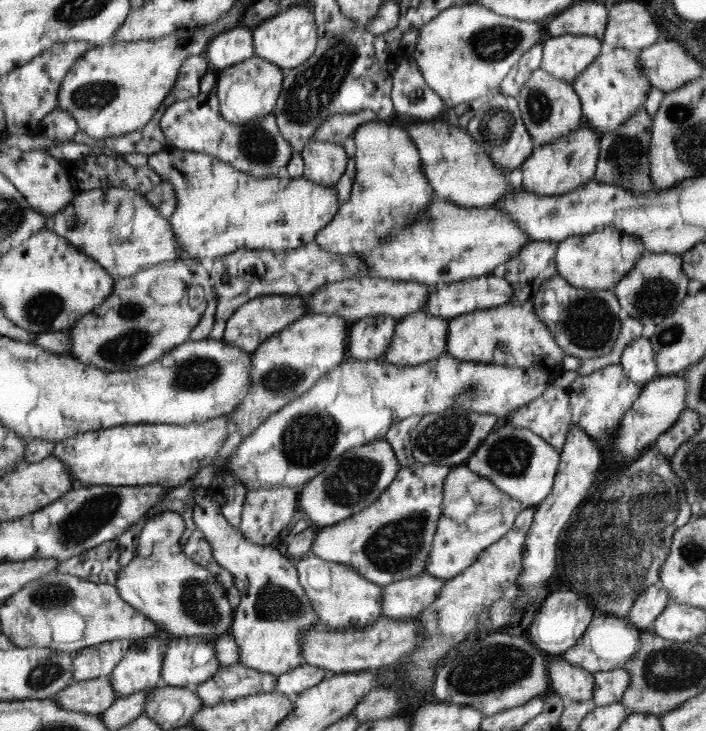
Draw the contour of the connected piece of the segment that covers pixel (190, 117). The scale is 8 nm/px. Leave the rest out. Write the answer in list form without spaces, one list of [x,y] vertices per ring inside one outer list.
[[[214,91],[201,92],[197,97],[186,101],[179,101],[170,106],[160,119],[160,128],[167,140],[166,147],[182,151],[201,152],[219,158],[220,162],[226,162],[236,170],[243,171],[256,177],[276,177],[282,168],[286,168],[291,157],[291,144],[283,138],[279,128],[279,122],[274,113],[262,119],[262,121],[235,124],[224,119],[219,106],[219,96]]]

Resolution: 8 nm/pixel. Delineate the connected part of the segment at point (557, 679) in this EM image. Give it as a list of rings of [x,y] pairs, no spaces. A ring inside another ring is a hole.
[[[547,655],[547,670],[550,674],[550,684],[554,692],[563,699],[574,702],[593,700],[594,675],[583,667],[568,663],[562,655]]]

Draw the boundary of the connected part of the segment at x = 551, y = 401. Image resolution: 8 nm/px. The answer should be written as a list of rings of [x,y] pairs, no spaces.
[[[549,384],[540,398],[521,406],[512,413],[508,422],[511,422],[510,424],[513,427],[526,427],[531,431],[535,431],[537,435],[547,439],[552,446],[556,447],[556,450],[561,452],[561,448],[566,442],[568,429],[573,424],[569,399],[570,396],[568,396],[567,390]]]

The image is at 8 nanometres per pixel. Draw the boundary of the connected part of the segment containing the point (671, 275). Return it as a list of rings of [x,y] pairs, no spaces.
[[[646,253],[644,257],[640,259],[629,271],[624,275],[614,286],[612,291],[618,297],[619,305],[622,310],[628,312],[628,316],[635,318],[646,324],[646,322],[652,322],[652,324],[660,324],[667,316],[674,313],[677,306],[684,300],[688,292],[689,278],[685,275],[682,268],[682,261],[680,255],[676,256],[670,253]]]

